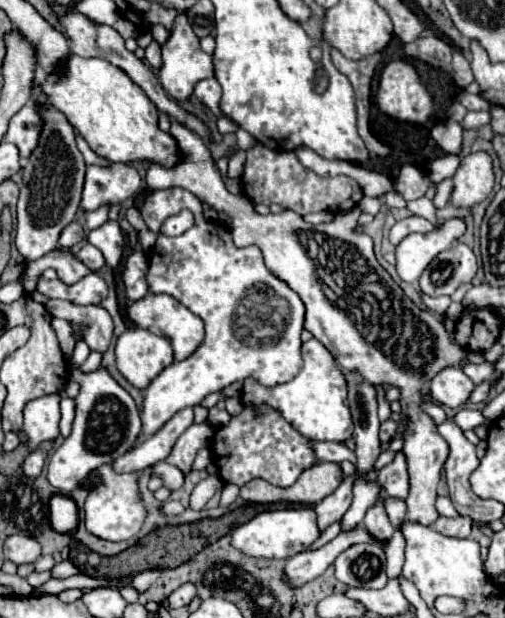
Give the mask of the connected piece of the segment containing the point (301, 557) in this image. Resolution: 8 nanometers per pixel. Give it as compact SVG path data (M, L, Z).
M357 527L357 531L353 531L353 535L337 535L323 549L317 549L317 551L307 549L307 551L301 551L301 553L289 557L285 561L283 573L291 587L295 587L295 589L303 587L305 583L309 583L315 577L319 577L321 573L325 573L325 569L335 561L335 557L341 551L345 551L353 543L369 543L369 541L373 541L373 539L369 539L369 535L365 535L365 527Z

